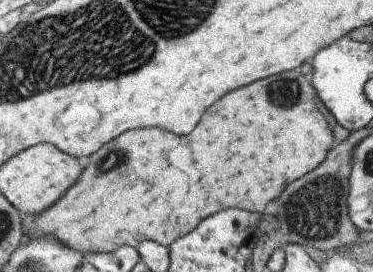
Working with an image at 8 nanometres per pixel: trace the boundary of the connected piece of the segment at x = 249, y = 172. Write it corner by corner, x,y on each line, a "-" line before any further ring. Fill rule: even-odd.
295,69
287,71
287,73
281,73
281,75
273,75
273,77
255,81
255,83
247,85
245,89
241,87
237,91
231,91
221,101
217,101
213,107
209,107
205,111
203,119
199,121
199,125
193,129
193,133
185,135
185,137
175,137
173,133
167,133
163,129
133,129
133,131
127,131
127,133
115,137
113,141
109,141
109,144
103,145
99,151
93,153
93,156
85,161
85,166
83,171
81,171
81,175
79,175
79,179
65,191
65,195
61,195
61,199
57,199
43,213
37,213
32,217
24,217
24,240
41,237
41,235
51,235
51,237
55,237
55,239
59,239
61,243
67,245
67,248
75,251
111,253
115,249
121,249
122,245
136,249
141,241
147,240
155,241
163,246
170,246
173,241
189,234
199,226
201,221
218,213
221,209
241,207
243,211
263,213
267,204
279,197
281,191
285,189
285,185
293,183
295,179
300,179
303,175
309,173
309,171
313,171
317,165
325,161
327,153
331,151
334,135
331,129
329,129
329,123
327,123
325,115
322,115
319,107
317,107
317,101
315,101
317,93
315,93
315,89
313,89
313,85
309,81
309,77
303,76
303,73
299,69

